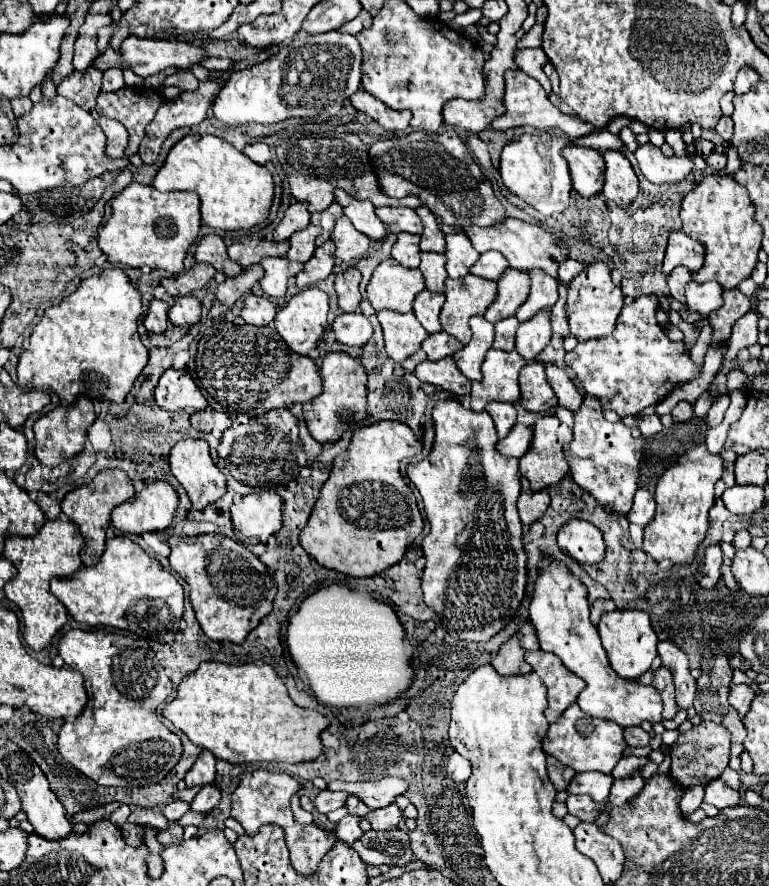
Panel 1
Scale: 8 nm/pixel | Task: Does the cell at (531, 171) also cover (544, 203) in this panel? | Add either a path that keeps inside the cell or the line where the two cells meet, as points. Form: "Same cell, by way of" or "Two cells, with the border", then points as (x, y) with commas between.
Same cell, by way of (540, 187)

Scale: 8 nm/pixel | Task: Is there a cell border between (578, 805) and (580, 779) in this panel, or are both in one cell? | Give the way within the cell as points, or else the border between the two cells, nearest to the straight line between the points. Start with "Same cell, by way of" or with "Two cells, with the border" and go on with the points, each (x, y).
Two cells, with the border (570, 795), (587, 795), (588, 797), (591, 797), (596, 802), (596, 805), (598, 805), (598, 807), (600, 808), (600, 815), (598, 820)

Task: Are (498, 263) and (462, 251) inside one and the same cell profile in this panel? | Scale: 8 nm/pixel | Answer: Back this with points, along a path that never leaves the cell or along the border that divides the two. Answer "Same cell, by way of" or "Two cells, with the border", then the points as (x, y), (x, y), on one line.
Two cells, with the border (469, 273), (469, 268), (471, 268), (471, 266), (473, 266), (473, 264), (477, 262), (480, 253)

